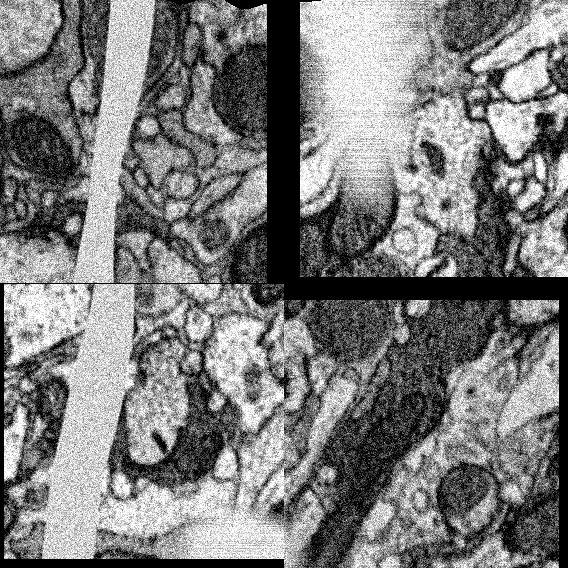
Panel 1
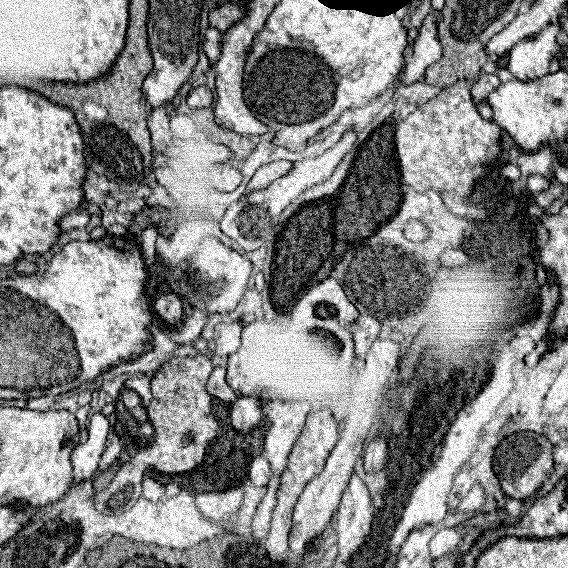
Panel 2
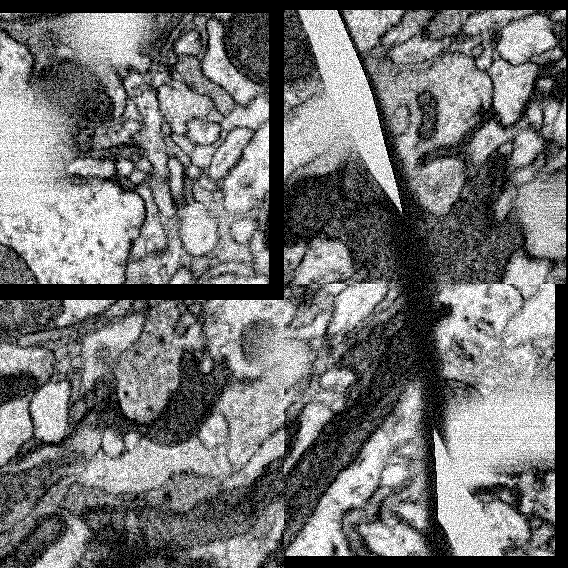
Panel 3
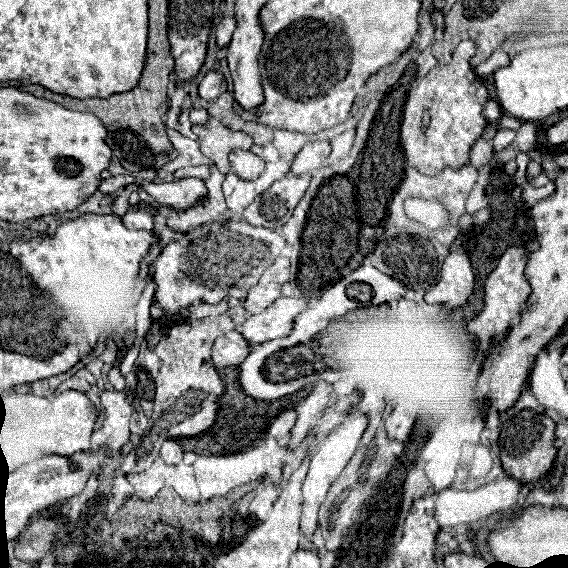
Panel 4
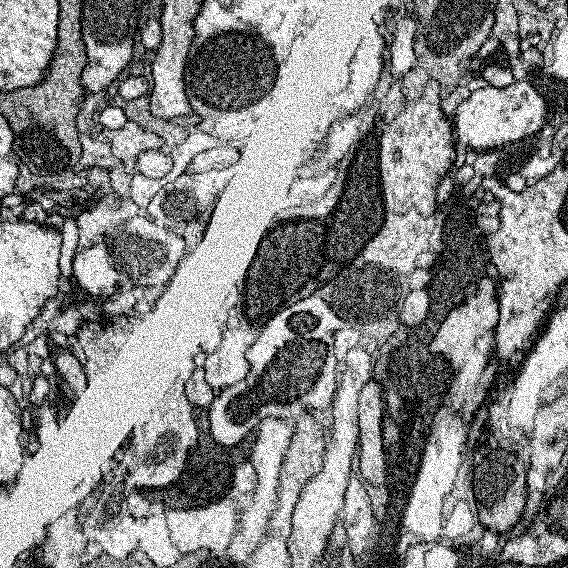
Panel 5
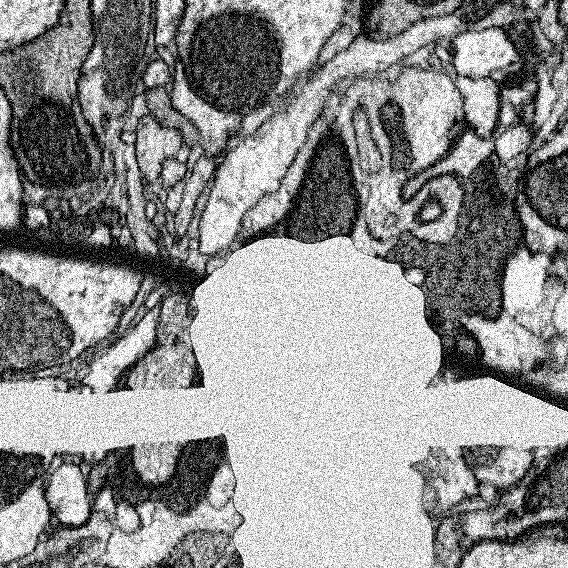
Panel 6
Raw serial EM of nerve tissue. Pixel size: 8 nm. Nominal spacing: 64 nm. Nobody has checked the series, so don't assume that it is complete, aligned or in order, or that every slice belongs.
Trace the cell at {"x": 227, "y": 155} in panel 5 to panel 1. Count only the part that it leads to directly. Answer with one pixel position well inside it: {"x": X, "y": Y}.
{"x": 216, "y": 190}

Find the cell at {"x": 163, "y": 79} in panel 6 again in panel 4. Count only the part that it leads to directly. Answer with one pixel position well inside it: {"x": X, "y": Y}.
{"x": 214, "y": 84}

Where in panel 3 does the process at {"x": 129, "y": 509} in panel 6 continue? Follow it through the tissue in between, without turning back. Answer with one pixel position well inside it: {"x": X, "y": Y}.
{"x": 113, "y": 444}

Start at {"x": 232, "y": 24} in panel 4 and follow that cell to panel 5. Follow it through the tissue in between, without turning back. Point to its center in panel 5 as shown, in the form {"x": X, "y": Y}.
{"x": 151, "y": 34}

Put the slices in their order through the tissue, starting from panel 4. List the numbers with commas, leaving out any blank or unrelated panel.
4, 5, 2, 1, 3, 6

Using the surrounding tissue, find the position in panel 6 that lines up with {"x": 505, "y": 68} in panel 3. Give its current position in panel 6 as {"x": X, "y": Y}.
{"x": 468, "y": 80}

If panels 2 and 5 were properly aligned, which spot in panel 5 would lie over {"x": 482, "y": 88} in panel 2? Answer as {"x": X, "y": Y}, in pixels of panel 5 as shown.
{"x": 454, "y": 100}

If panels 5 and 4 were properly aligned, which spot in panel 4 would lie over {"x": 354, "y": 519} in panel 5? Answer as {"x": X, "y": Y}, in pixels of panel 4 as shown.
{"x": 360, "y": 467}

